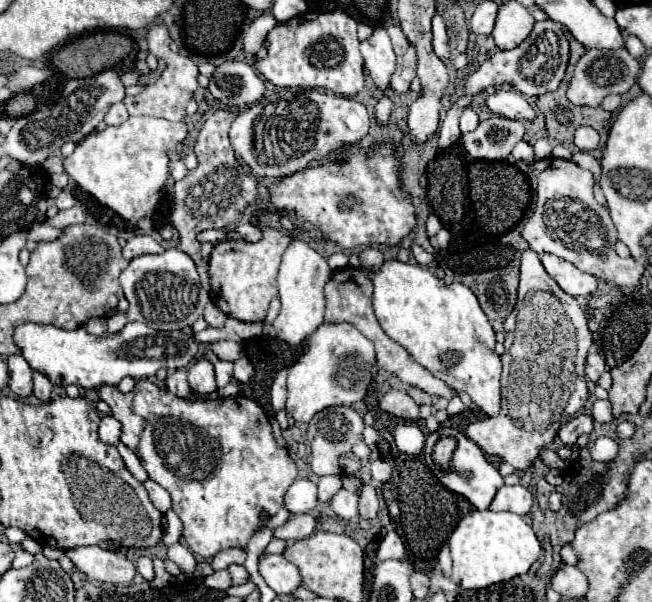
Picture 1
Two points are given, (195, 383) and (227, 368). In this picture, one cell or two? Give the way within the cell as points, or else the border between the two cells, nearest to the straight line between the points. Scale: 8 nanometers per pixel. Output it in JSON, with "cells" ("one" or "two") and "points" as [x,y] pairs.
{"cells":"two","points":[[211,359],[211,362],[214,365],[214,372],[218,389]]}

